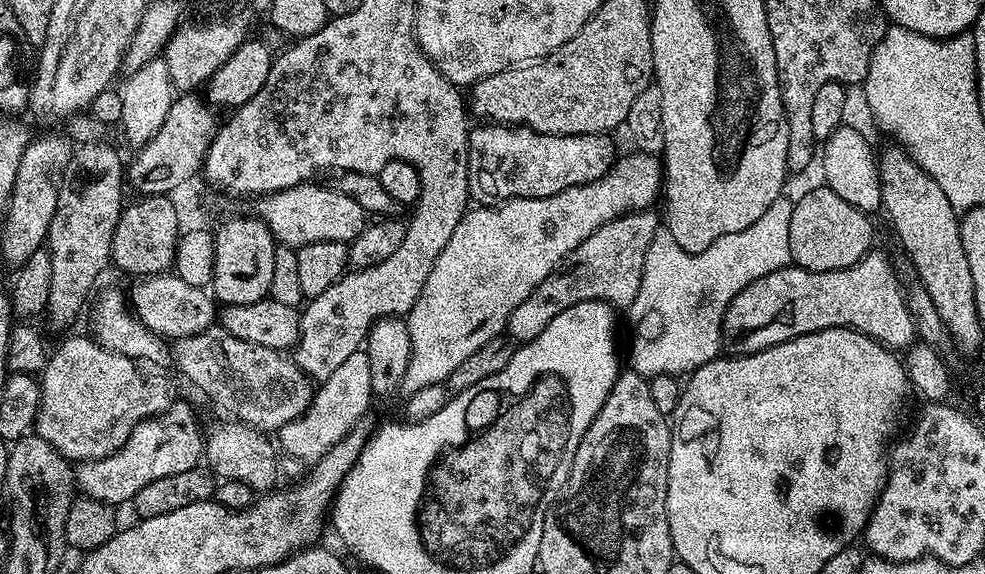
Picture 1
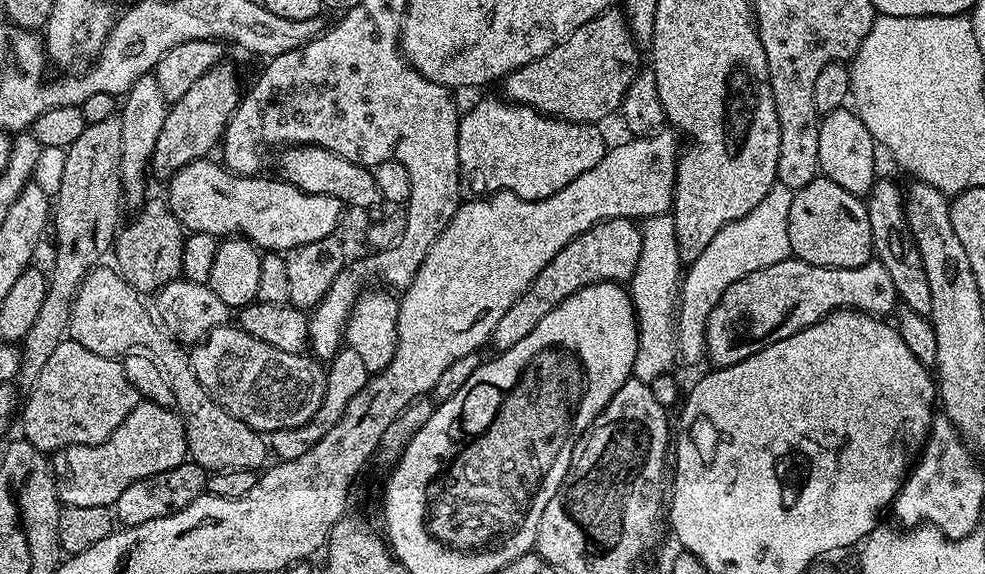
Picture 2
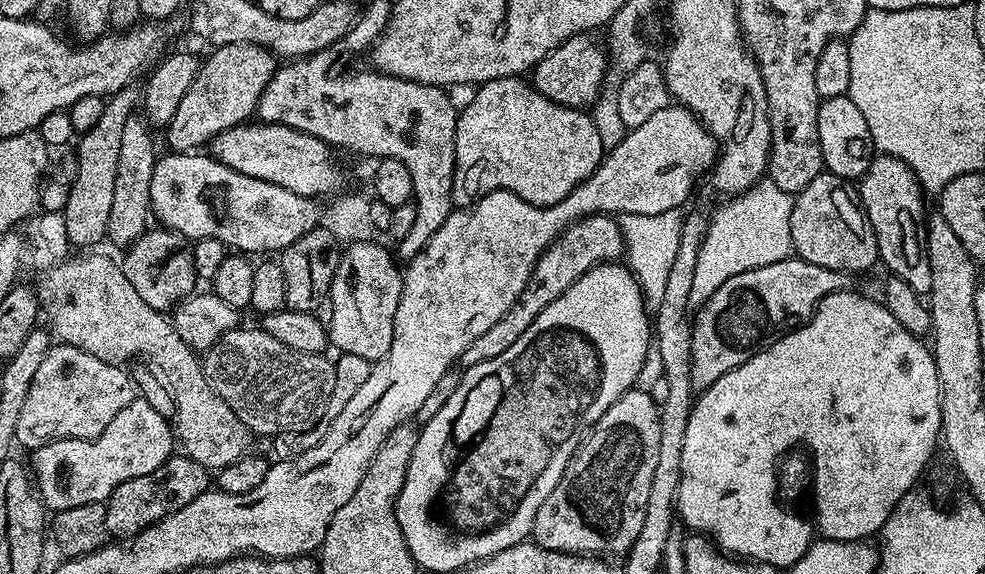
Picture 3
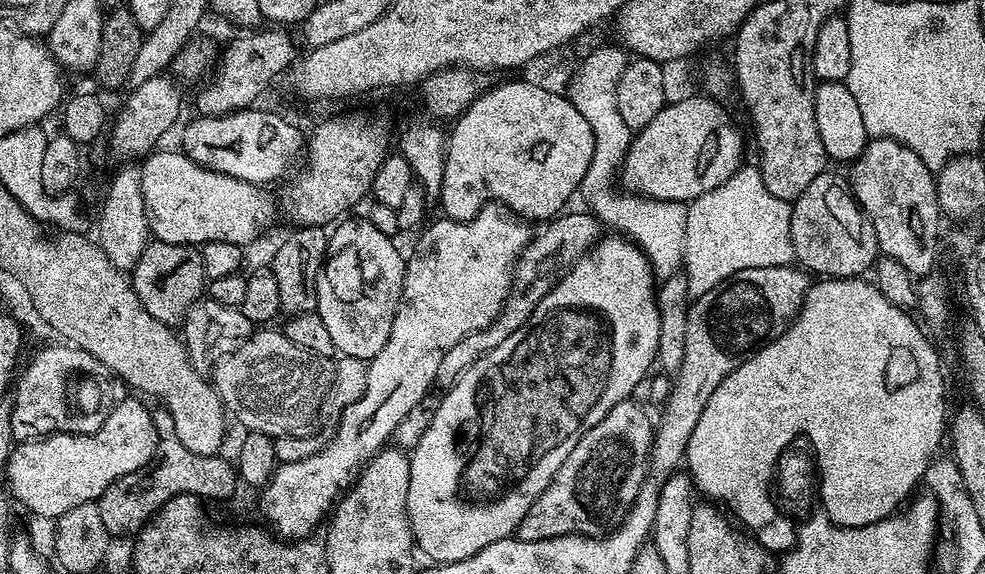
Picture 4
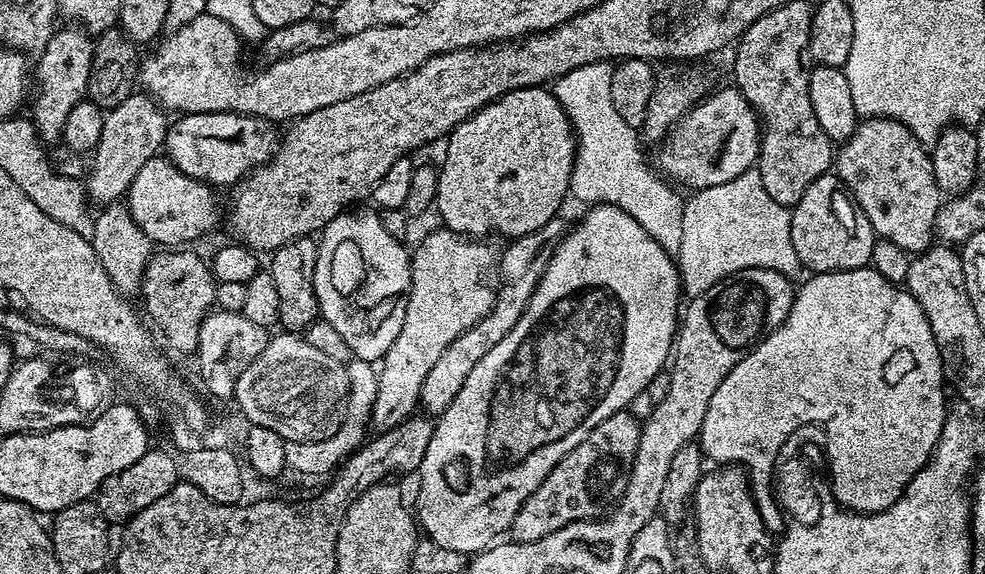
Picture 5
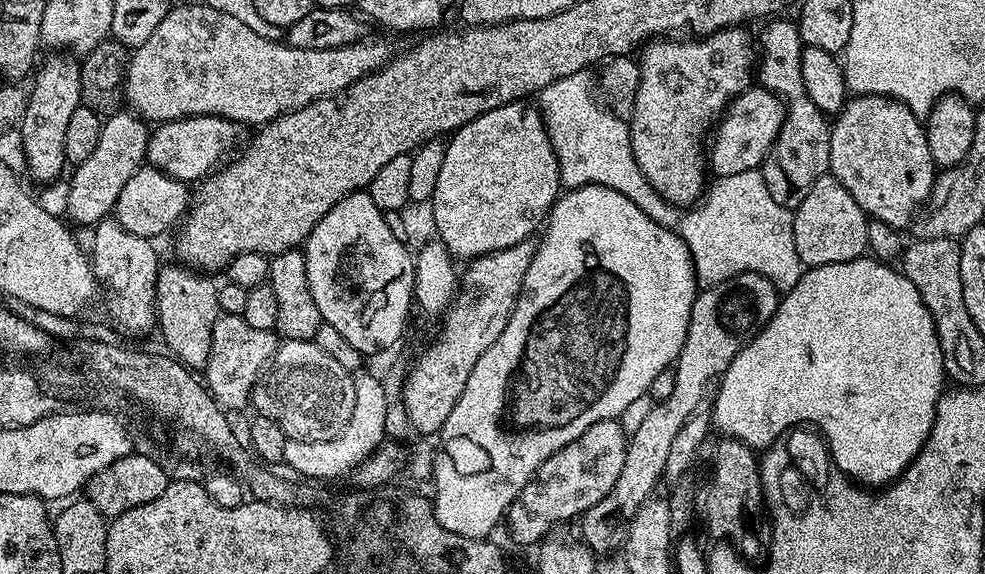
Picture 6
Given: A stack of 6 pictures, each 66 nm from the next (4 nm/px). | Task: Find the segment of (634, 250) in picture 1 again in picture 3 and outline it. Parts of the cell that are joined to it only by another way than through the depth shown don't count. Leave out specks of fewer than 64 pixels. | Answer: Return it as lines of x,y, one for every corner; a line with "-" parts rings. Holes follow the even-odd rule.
611,215
583,216
576,223
571,224
540,255
540,260
534,266
516,305
506,314
502,314
502,318
498,318
498,322
494,322
494,326
490,326
486,334
474,338
474,342
466,346
459,363
471,366
479,364
481,360
498,358
498,354
502,354
509,346
514,346
514,342
518,342
518,338
522,338
523,332
530,327
530,322
534,322
534,318
538,318
538,314
542,314
542,310
546,310
546,306
550,306
554,298
558,298
571,284
578,282
582,274
586,274
599,264
619,261
625,252
622,230

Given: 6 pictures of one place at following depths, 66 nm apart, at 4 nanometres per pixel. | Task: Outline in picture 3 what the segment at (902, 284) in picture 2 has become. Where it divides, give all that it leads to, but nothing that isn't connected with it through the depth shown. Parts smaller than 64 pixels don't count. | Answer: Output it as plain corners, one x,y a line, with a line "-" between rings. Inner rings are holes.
877,155
866,174
860,177
858,187
858,203
868,216
878,242
879,263
885,264
891,275
902,278
902,282
906,282
906,286
910,286
910,290
914,290
921,298
927,297
932,291
934,274
930,270
928,257
924,212
926,193
912,173
912,168
894,156

